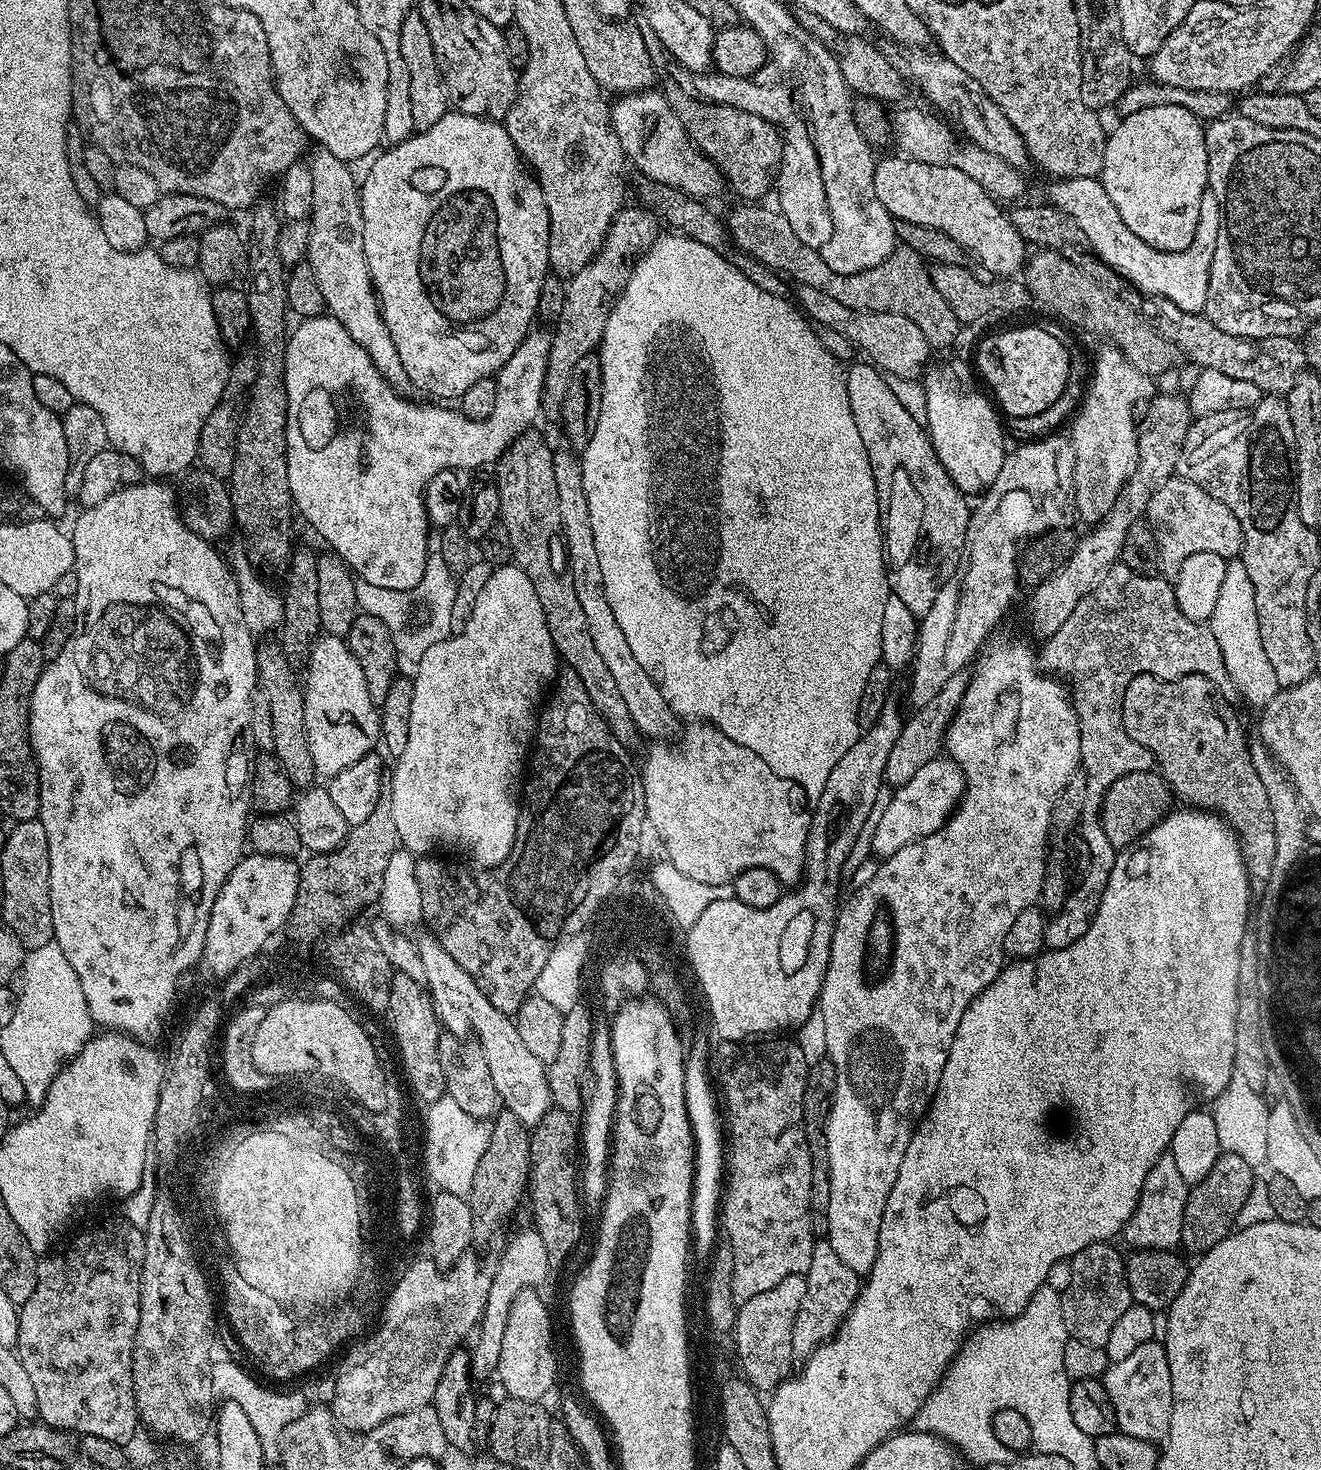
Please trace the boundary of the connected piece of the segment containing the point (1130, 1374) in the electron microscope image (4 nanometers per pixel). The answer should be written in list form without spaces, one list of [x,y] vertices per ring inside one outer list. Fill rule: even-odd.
[[[1159,1339],[1142,1342],[1122,1362],[1111,1362],[1102,1375],[1106,1394],[1114,1406],[1116,1427],[1130,1438],[1160,1442],[1167,1437],[1172,1417],[1170,1362]]]

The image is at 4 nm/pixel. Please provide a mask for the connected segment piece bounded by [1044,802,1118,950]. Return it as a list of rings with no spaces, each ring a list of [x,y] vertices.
[[[1089,802],[1086,804],[1083,817],[1078,825],[1079,834],[1084,839],[1085,846],[1088,847],[1088,856],[1092,859],[1092,865],[1089,866],[1088,873],[1084,876],[1084,881],[1077,888],[1075,885],[1069,891],[1060,911],[1048,920],[1044,938],[1044,946],[1048,950],[1070,946],[1074,942],[1078,942],[1078,938],[1082,938],[1082,934],[1086,934],[1086,930],[1091,926],[1092,920],[1096,916],[1100,899],[1104,893],[1104,887],[1110,878],[1110,870],[1114,866],[1118,855],[1118,849],[1112,845],[1110,838],[1106,838],[1106,834],[1102,830],[1098,808],[1095,803]]]

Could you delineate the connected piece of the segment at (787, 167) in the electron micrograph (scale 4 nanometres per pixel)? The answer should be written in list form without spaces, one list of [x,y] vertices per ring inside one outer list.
[[[800,122],[786,132],[786,143],[780,159],[778,175],[774,180],[774,196],[780,199],[778,211],[790,222],[790,230],[798,234],[806,246],[819,250],[826,246],[830,234],[834,234],[834,226],[830,218],[828,203],[824,197],[824,186],[822,184],[822,170],[820,160],[816,157],[816,143],[813,133],[807,123]]]

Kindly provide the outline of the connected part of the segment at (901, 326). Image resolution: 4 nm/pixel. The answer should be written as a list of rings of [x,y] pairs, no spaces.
[[[802,284],[795,290],[797,291],[794,297],[795,303],[813,325],[836,330],[838,334],[842,334],[842,338],[852,343],[853,349],[860,351],[861,348],[868,355],[865,357],[881,372],[916,380],[929,367],[930,345],[922,330],[918,330],[918,326],[914,326],[910,318],[902,318],[902,314],[850,310],[850,306],[842,306],[842,302],[822,294],[822,290],[814,290],[814,286]]]

